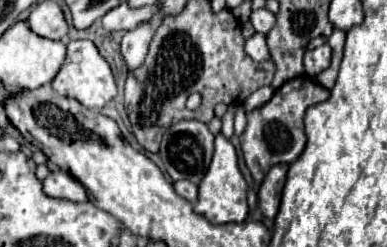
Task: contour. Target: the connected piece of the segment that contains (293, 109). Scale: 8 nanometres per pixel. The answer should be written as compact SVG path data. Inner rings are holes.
M302 75L284 83L280 89L276 89L274 97L266 105L248 113L248 127L240 135L240 147L242 147L246 167L250 169L254 177L254 183L260 185L264 175L274 163L292 163L300 157L306 145L306 135L304 135L306 109L326 101L328 97L330 97L330 91L326 87Z

